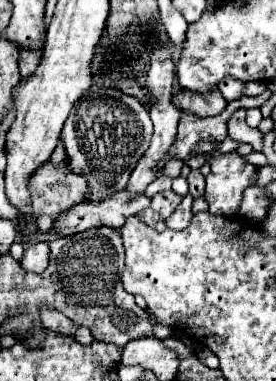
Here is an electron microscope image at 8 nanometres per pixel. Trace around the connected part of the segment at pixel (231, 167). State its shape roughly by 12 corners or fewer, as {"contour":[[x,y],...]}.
{"contour":[[212,151],[206,201],[212,215],[236,213],[256,167]]}

